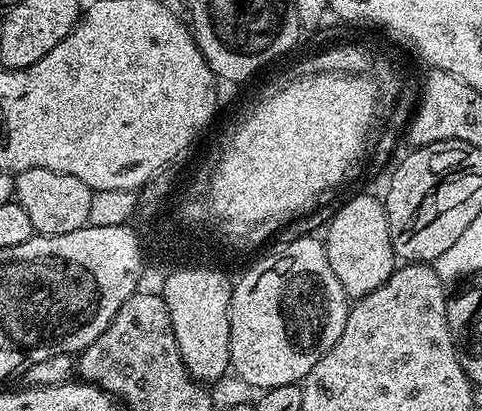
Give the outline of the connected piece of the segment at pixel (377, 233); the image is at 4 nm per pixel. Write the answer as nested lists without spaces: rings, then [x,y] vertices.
[[[358,194],[350,198],[334,214],[324,237],[328,264],[336,272],[336,280],[344,288],[347,299],[363,298],[368,292],[376,292],[393,276],[396,259],[392,248],[392,236],[388,236],[388,216],[381,197]]]

